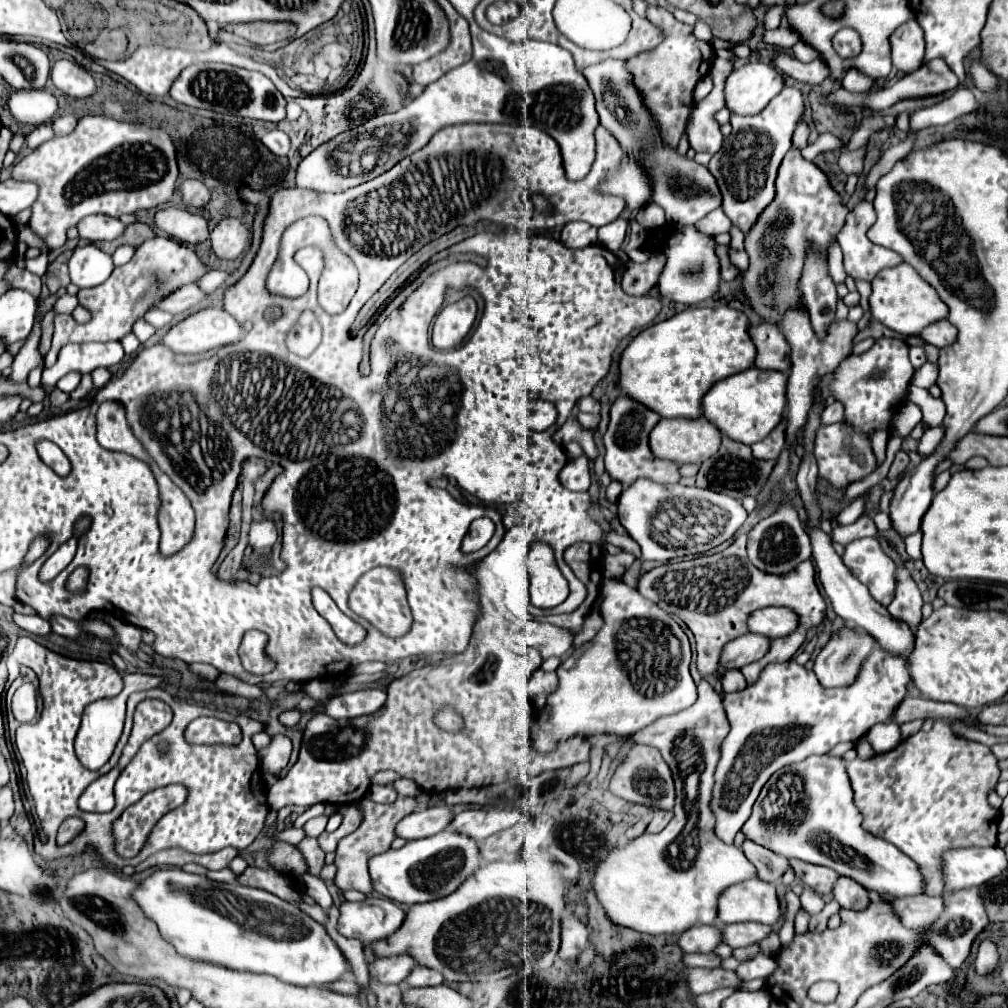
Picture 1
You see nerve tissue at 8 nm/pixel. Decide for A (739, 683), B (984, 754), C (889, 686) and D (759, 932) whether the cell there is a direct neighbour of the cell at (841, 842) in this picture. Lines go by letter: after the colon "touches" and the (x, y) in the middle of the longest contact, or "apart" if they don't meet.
A: apart
B: touches (880, 836)
C: touches (811, 754)
D: apart

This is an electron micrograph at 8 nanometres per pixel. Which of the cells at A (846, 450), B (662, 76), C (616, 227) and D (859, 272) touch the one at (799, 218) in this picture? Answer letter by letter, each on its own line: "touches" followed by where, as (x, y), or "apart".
A: apart
B: apart
C: apart
D: touches (842, 224)

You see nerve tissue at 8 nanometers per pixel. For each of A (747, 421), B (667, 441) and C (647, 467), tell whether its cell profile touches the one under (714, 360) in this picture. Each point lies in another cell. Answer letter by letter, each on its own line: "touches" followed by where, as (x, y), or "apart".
A: touches (721, 381)
B: touches (682, 416)
C: touches (642, 404)

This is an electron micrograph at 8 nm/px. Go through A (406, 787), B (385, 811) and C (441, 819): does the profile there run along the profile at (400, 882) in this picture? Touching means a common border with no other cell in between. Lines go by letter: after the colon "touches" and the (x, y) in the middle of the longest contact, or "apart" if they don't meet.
A: apart
B: touches (369, 871)
C: touches (428, 836)

